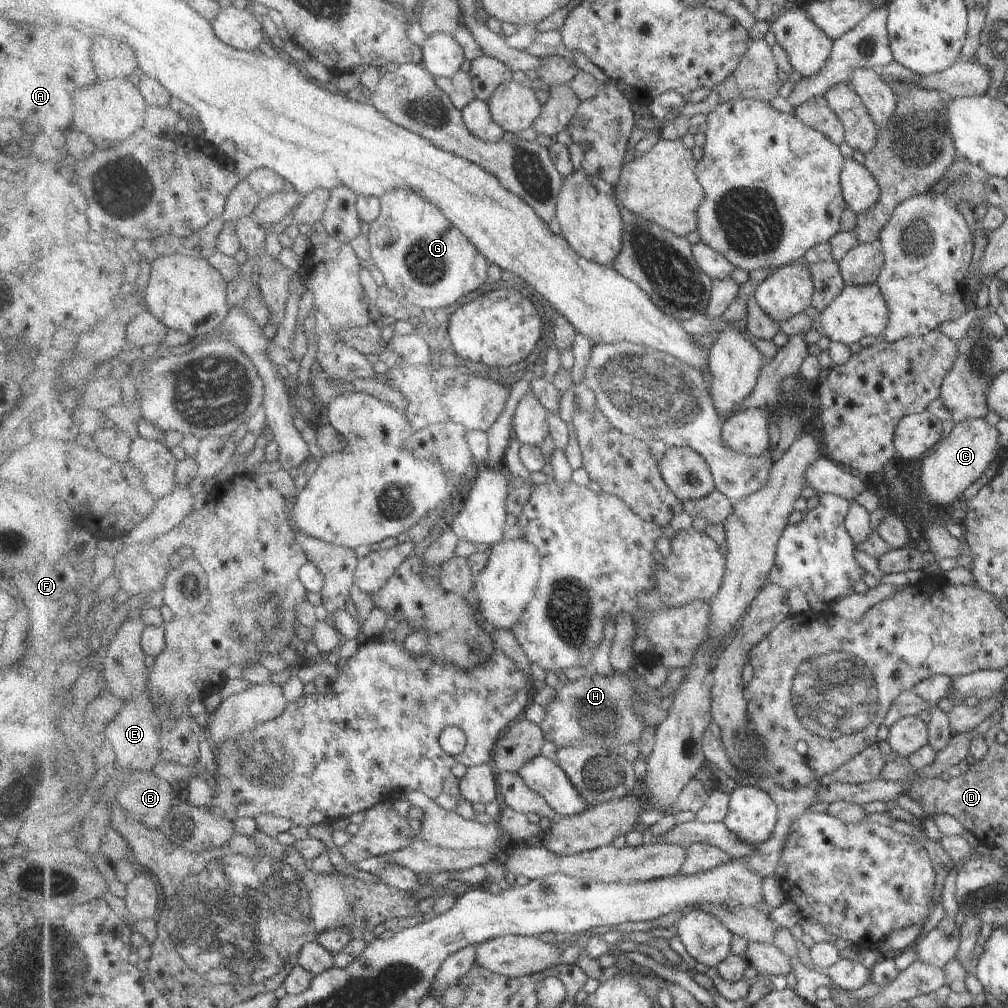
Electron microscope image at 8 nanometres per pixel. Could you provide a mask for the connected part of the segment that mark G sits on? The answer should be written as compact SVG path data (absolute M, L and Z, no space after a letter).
M393 189L381 198L381 216L370 223L367 238L370 244L371 262L383 274L385 286L409 304L418 306L427 314L436 308L455 304L459 298L479 290L488 280L488 258L459 230L435 204L417 191Z

